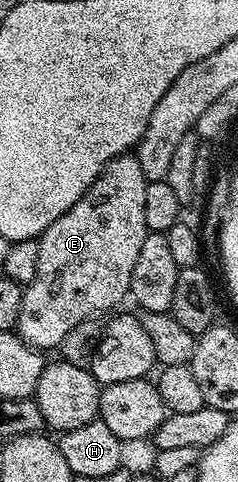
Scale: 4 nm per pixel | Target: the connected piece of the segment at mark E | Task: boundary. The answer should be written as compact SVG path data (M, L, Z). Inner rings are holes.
M123 155L114 157L104 167L104 171L92 183L92 187L88 187L88 191L84 191L84 195L80 199L76 199L76 203L72 203L72 207L68 207L68 211L64 211L64 215L60 215L60 219L56 219L48 228L43 231L41 237L37 238L39 254L36 258L36 275L30 281L29 285L22 290L22 302L20 303L20 315L18 316L18 324L16 332L22 340L39 351L47 351L46 349L57 350L61 346L64 335L68 335L68 331L72 331L72 327L76 327L76 323L80 323L89 317L98 317L102 313L109 314L113 305L118 305L122 300L127 300L130 292L130 280L132 279L132 267L136 267L136 258L140 255L140 246L144 243L147 235L146 224L144 223L144 191L146 190L146 176L140 167L137 156Z

